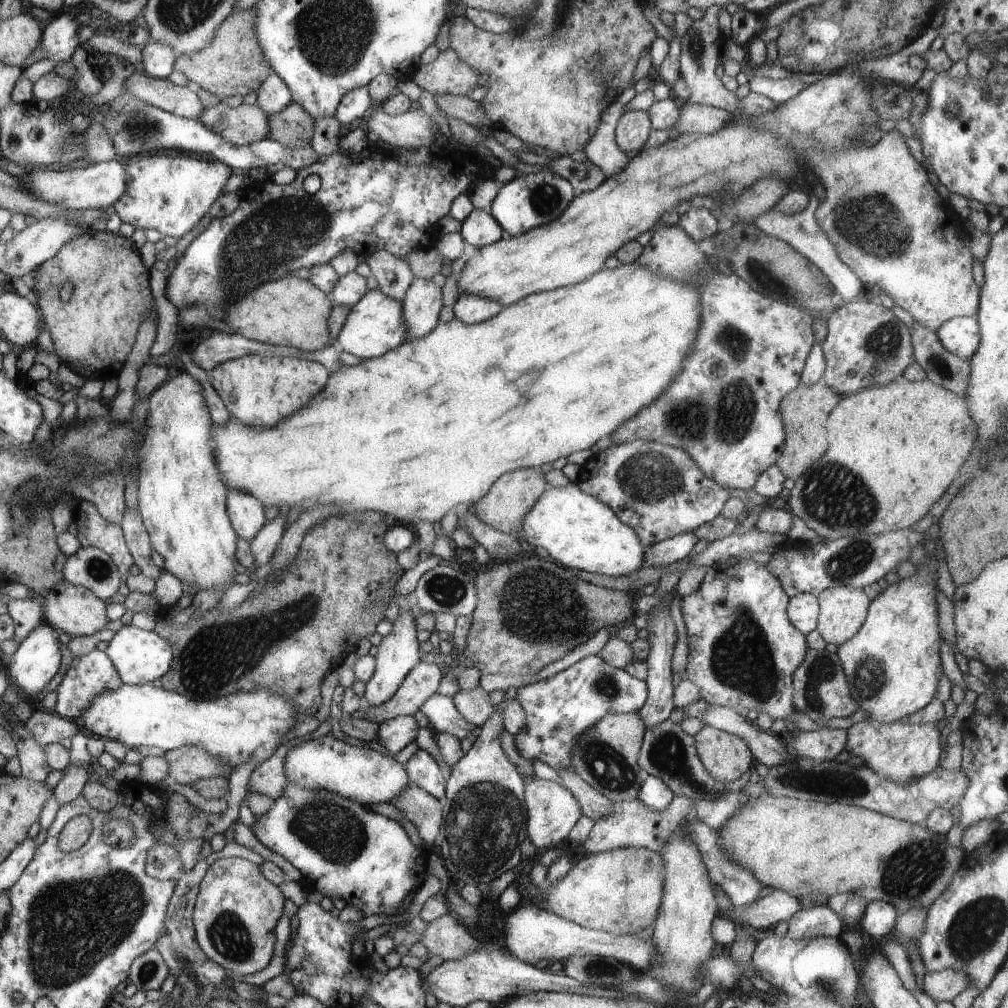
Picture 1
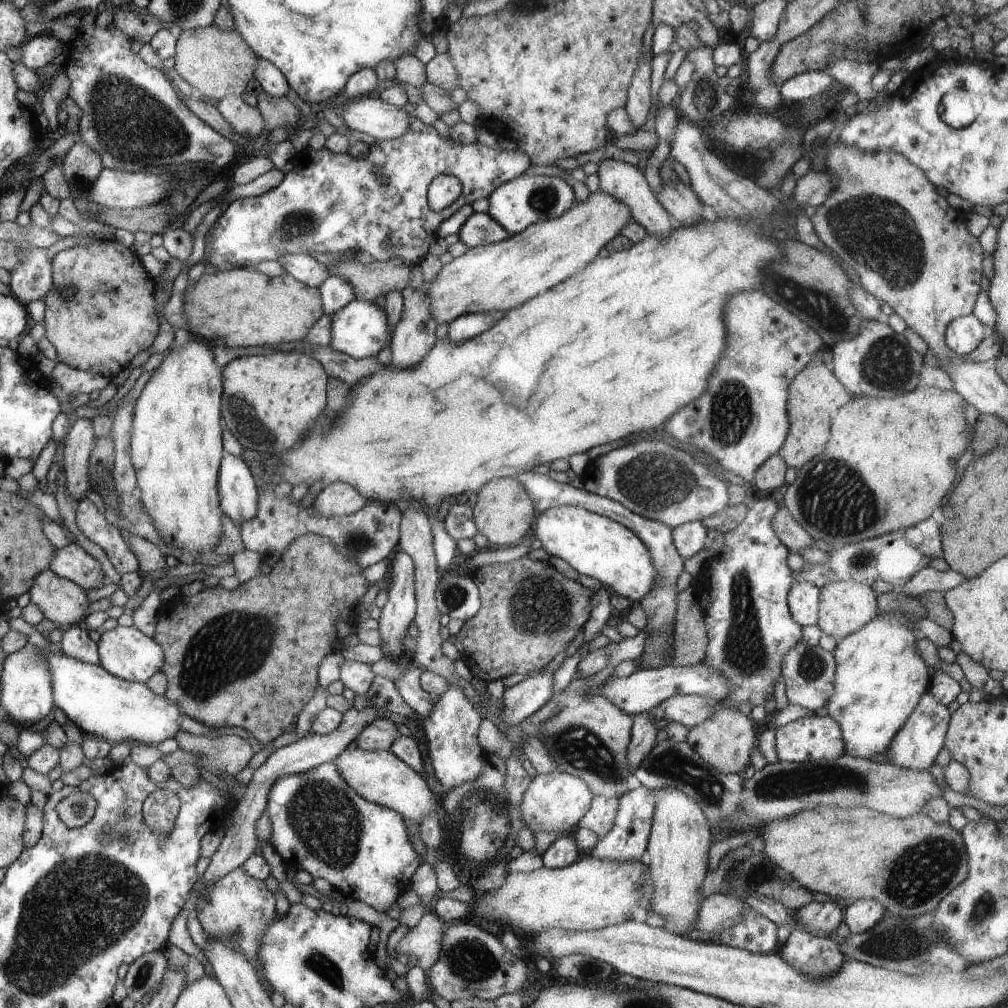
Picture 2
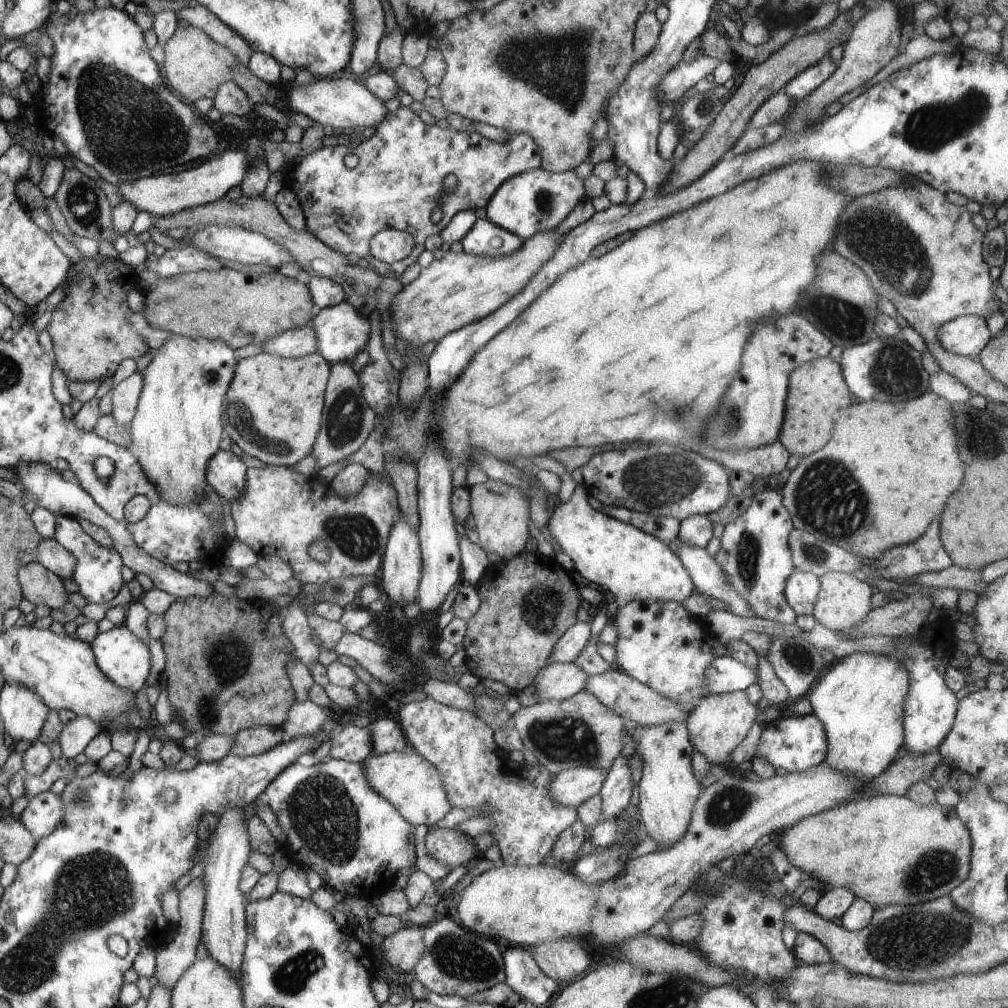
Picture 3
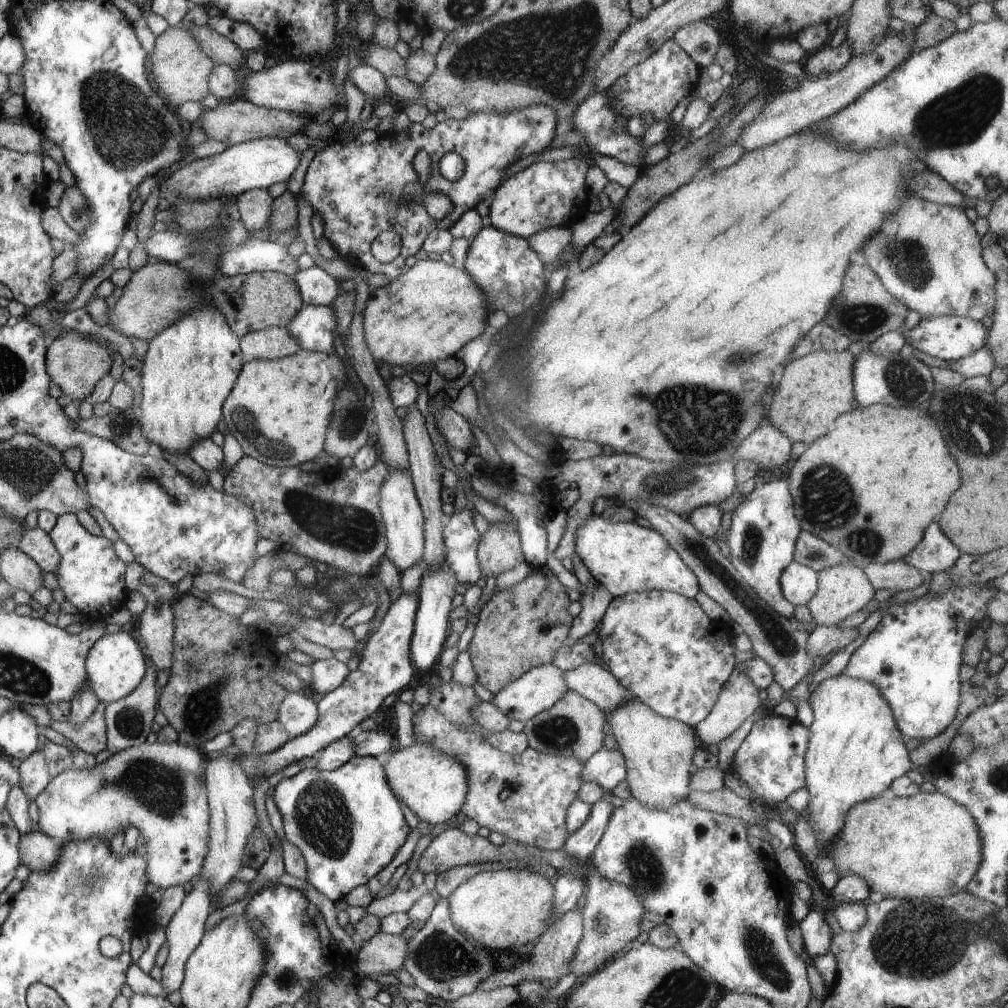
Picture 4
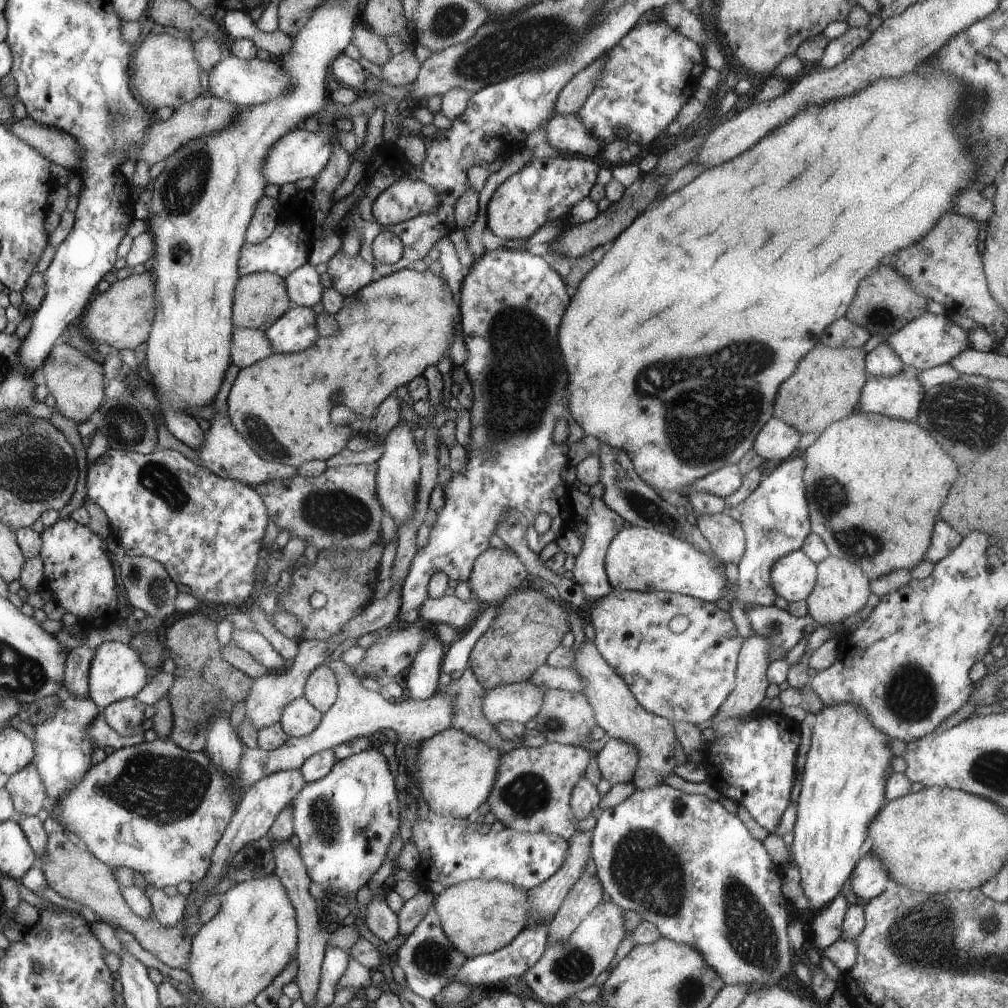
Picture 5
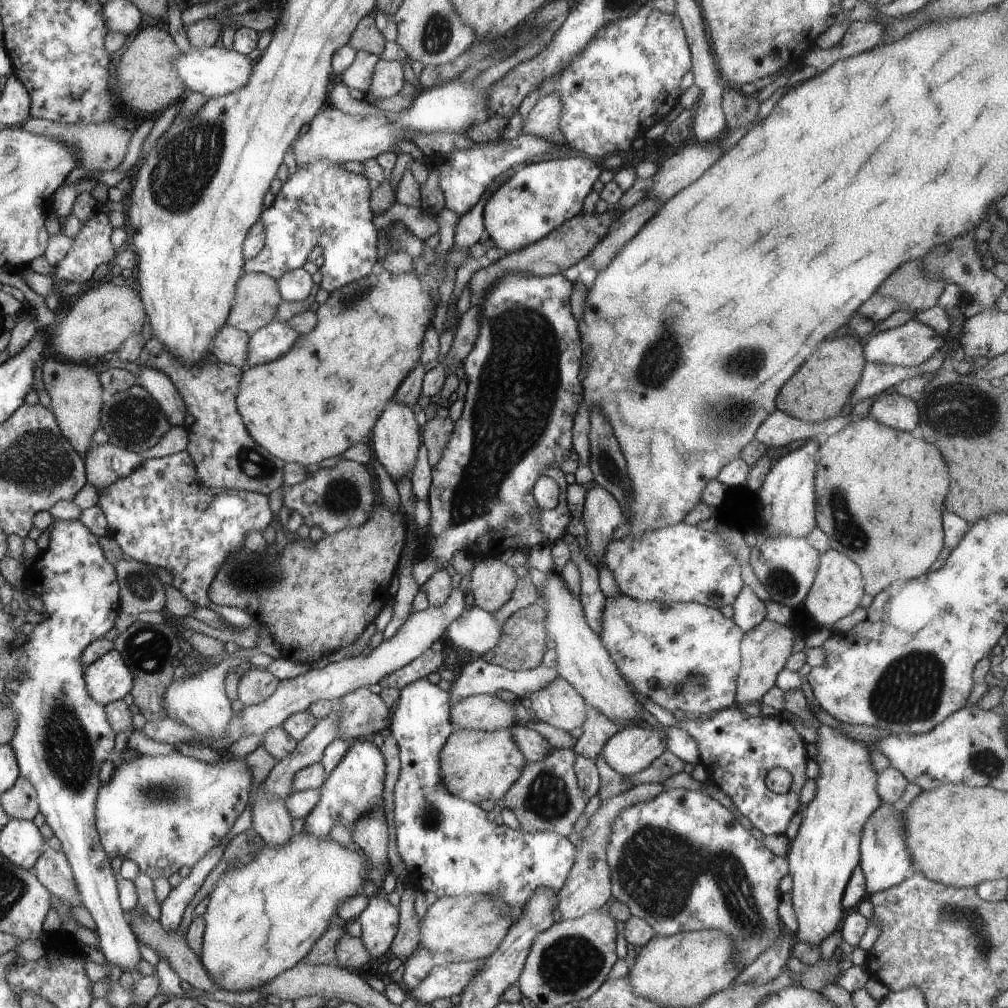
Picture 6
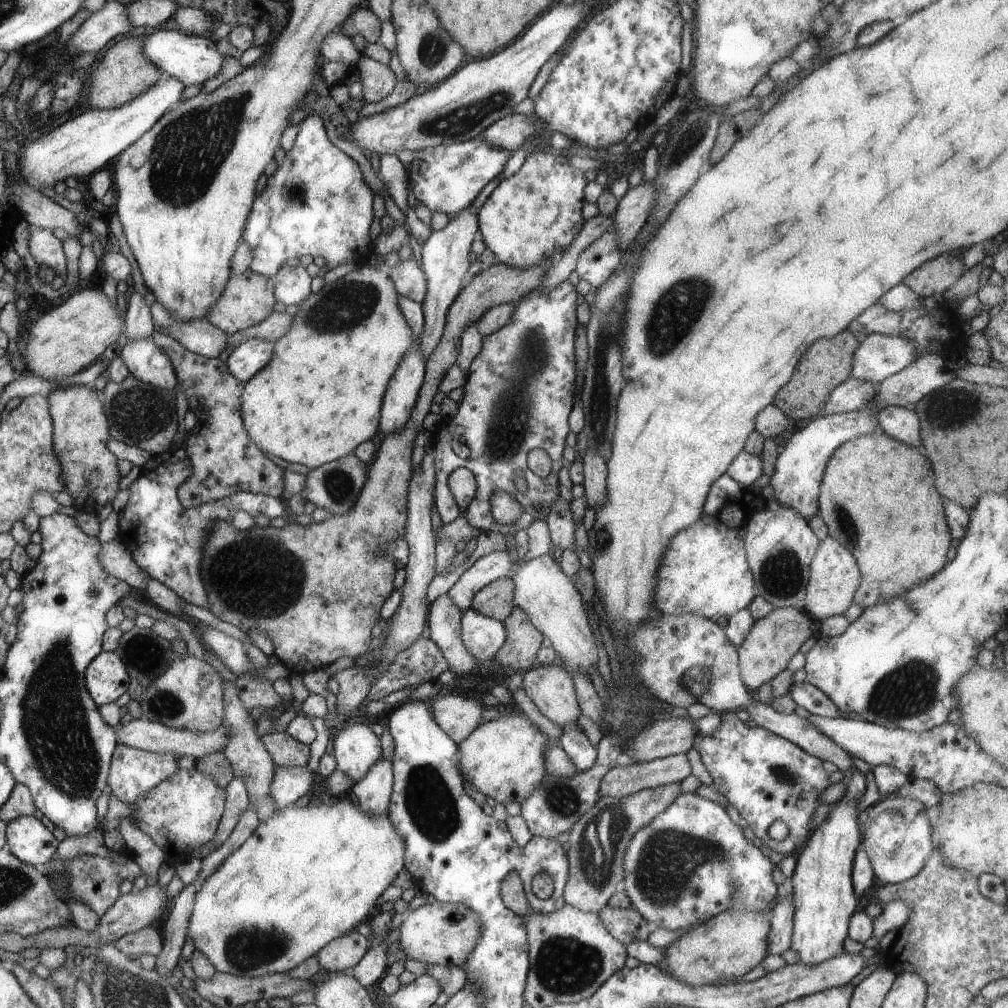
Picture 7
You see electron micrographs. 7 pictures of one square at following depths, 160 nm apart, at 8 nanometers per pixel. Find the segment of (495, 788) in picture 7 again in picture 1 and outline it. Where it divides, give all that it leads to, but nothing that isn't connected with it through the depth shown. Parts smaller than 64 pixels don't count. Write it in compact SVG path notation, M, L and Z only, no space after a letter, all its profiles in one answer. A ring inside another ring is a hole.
M323 735L289 750L283 769L286 778L301 787L333 792L365 806L389 802L411 782L406 769L394 758L374 749L352 746L332 735Z

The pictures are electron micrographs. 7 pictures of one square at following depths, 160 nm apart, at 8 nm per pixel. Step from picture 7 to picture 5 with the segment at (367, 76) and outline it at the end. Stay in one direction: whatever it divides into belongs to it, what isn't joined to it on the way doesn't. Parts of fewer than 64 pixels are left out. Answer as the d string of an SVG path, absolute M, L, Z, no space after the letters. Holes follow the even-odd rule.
M414 49L395 54L383 67L383 79L389 85L407 85L416 80L421 67Z

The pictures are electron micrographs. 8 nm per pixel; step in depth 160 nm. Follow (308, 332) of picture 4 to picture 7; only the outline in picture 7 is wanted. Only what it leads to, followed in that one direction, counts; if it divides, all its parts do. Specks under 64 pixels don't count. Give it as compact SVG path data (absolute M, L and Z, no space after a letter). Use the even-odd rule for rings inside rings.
M260 338L246 340L228 356L226 367L236 380L246 383L273 360L273 355L274 342Z

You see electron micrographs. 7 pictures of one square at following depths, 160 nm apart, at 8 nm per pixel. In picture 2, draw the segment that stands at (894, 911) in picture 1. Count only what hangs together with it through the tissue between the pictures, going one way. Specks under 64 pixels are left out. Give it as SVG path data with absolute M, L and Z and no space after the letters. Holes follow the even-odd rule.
M858 899L844 905L843 920L852 933L860 934L875 927L886 914L887 910L877 900Z

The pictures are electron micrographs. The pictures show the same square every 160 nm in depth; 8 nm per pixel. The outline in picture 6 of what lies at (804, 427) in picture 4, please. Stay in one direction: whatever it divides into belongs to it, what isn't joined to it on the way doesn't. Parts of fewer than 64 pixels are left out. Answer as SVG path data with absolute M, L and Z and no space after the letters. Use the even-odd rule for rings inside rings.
M854 337L824 340L812 358L782 386L775 398L776 408L807 423L821 423L845 414L866 362L863 344Z

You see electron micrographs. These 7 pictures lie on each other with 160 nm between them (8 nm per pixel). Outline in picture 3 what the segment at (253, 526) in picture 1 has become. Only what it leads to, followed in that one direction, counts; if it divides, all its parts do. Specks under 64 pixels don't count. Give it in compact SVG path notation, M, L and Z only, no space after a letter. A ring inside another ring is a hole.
M220 450L207 469L207 482L224 500L237 501L247 490L248 468L232 451Z

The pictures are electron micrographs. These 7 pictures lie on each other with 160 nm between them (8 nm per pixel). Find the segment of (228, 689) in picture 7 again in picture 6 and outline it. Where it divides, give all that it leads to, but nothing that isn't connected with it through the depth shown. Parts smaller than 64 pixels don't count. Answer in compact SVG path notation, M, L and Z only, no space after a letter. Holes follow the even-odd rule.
M261 783L255 791L254 803L252 804L252 828L261 836L261 839L266 845L271 847L280 847L288 844L291 841L292 820L293 818L288 813L285 801L277 799L276 797L268 797L262 790Z

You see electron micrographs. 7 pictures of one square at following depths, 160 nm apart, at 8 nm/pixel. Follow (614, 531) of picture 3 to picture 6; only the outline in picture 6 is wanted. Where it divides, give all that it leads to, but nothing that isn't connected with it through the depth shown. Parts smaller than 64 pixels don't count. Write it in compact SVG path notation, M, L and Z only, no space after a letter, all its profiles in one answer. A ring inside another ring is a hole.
M684 522L648 531L643 535L622 535L605 548L604 561L612 572L621 593L639 601L700 603L720 609L732 604L745 585L739 562L728 552L725 542L712 531L703 531Z

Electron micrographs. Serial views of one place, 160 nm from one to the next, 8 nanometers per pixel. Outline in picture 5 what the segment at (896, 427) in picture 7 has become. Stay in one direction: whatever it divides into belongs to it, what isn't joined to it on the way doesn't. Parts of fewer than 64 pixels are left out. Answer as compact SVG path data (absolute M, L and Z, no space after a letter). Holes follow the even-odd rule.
M904 371L891 377L868 375L863 384L858 410L913 421L925 395L924 386Z

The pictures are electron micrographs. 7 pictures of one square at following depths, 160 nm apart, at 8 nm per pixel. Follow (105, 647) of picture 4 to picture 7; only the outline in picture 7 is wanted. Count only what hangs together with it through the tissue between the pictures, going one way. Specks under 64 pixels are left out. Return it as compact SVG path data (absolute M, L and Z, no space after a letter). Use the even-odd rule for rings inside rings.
M102 651L89 665L85 686L99 707L115 702L128 690L128 672L116 652Z

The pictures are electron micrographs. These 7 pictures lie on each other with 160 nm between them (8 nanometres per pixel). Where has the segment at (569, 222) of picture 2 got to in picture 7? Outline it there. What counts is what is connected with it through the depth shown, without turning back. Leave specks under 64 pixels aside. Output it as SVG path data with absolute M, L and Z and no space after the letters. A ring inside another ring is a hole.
M370 265L359 266L352 270L348 277L340 278L336 282L325 284L318 293L311 293L299 306L298 312L292 316L292 326L290 330L281 338L274 342L273 360L262 368L253 379L244 383L242 392L241 416L248 436L252 438L254 444L276 458L281 458L290 463L304 465L311 469L322 467L324 464L342 459L356 451L363 443L370 441L378 434L381 427L382 404L385 393L388 391L390 380L393 379L394 372L397 372L398 364L406 356L406 352L412 348L414 337L404 314L400 312L398 306L398 292L394 288L393 280L390 280L387 270L384 267L371 267Z

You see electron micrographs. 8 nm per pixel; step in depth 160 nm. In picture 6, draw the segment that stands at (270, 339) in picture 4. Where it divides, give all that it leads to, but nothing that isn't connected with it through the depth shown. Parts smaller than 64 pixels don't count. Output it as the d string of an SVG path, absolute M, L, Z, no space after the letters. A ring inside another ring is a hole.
M226 324L215 336L211 353L220 363L244 370L248 368L247 354L250 337L247 332Z

